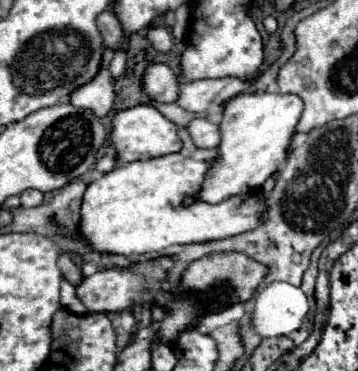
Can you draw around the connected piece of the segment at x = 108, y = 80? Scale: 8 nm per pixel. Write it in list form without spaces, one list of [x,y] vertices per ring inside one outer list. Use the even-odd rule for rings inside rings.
[[[104,51],[104,65],[100,73],[94,77],[94,81],[82,85],[72,93],[70,103],[76,107],[92,109],[98,117],[108,115],[108,111],[114,107],[114,89],[112,89],[112,77],[108,71],[108,63],[114,57],[112,51]]]

